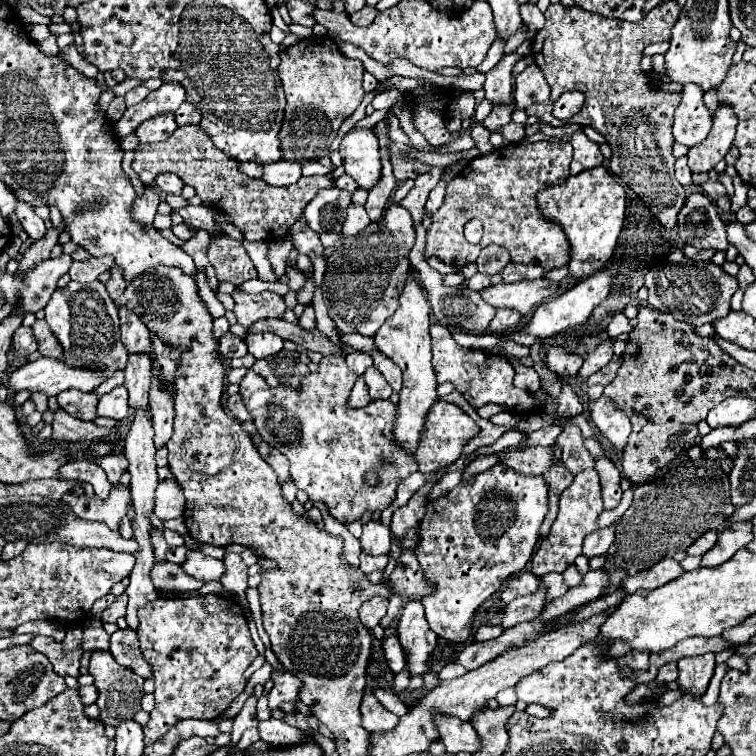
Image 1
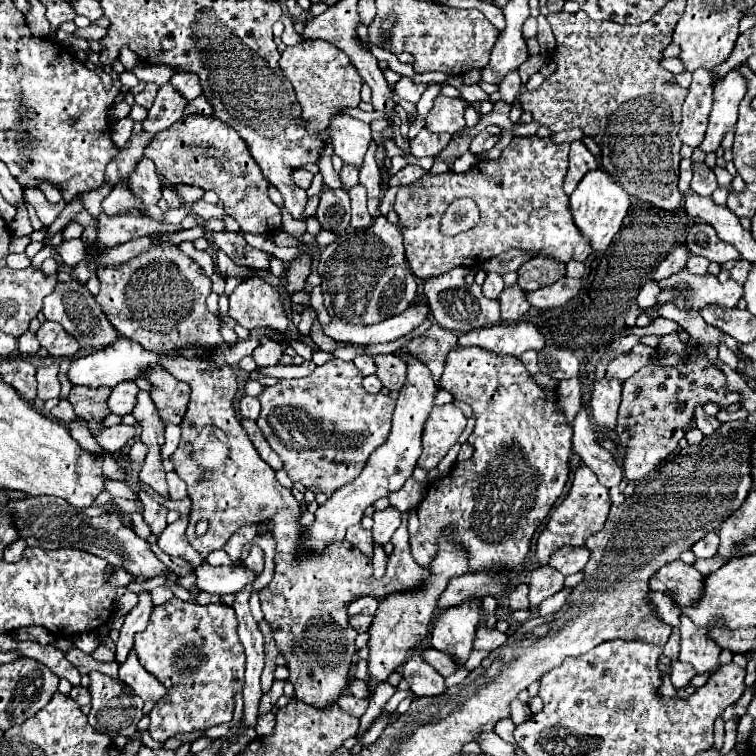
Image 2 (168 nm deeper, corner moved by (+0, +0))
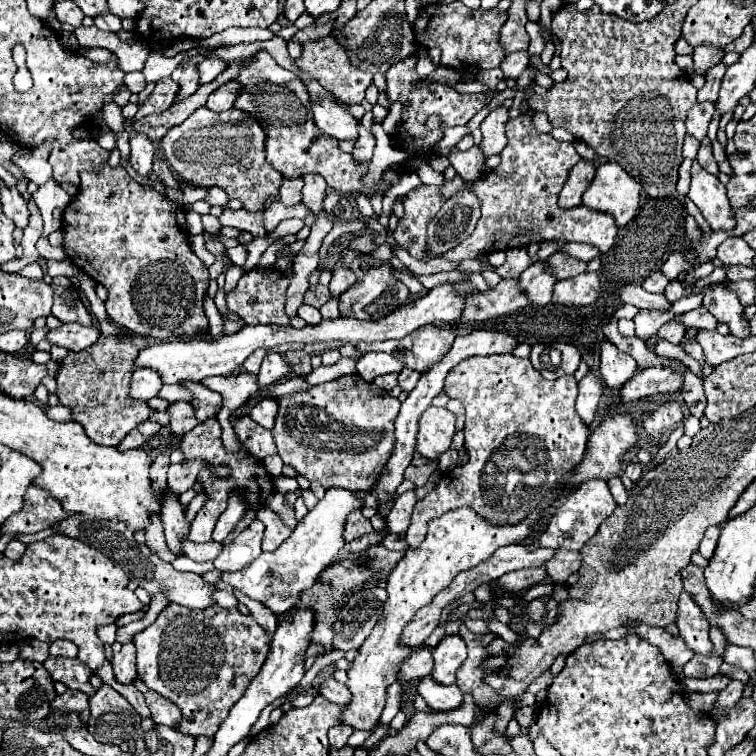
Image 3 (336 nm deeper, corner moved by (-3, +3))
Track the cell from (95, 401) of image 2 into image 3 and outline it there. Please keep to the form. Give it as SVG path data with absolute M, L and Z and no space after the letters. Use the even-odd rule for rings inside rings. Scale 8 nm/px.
M81 271L78 275L79 290L86 296L90 308L100 323L100 343L94 347L80 351L80 353L68 353L68 357L60 363L58 371L58 399L62 405L72 409L72 419L82 423L86 435L98 443L98 445L118 445L122 437L128 435L130 429L134 429L138 423L146 421L152 409L138 399L128 397L130 389L130 375L134 371L132 361L134 355L138 355L138 349L130 341L116 341L114 335L120 331L116 325L108 323L104 302L97 296L95 281Z

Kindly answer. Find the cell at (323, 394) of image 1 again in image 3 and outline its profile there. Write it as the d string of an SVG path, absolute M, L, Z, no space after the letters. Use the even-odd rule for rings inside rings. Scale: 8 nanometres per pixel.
M342 375L334 381L276 399L278 415L272 437L284 465L294 467L310 483L368 491L394 449L394 421L400 401L360 375Z

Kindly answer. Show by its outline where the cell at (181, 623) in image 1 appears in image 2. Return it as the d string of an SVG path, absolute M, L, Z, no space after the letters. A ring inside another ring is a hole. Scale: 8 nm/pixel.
M179 598L165 602L163 606L155 606L149 618L149 624L143 632L135 636L135 652L141 666L153 674L169 694L169 702L159 702L151 710L151 728L149 734L155 742L167 742L171 736L207 730L233 720L233 696L244 686L245 654L244 648L237 638L237 618L235 610L225 604L187 604Z

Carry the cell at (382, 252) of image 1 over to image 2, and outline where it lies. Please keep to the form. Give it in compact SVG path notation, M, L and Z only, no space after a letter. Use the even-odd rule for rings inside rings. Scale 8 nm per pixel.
M383 216L375 218L373 226L367 230L347 230L341 236L337 236L337 240L321 252L317 272L321 274L325 308L331 320L339 318L341 322L351 322L351 324L375 324L375 322L381 322L383 318L391 318L407 310L407 306L411 306L417 294L417 280L413 278L405 260L403 234L399 226L389 224L387 218Z

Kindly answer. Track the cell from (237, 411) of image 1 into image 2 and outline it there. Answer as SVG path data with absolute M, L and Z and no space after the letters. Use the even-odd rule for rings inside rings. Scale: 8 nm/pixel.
M243 396L243 398L241 398L241 404L239 404L239 412L241 412L243 418L257 420L257 418L259 418L259 412L261 412L261 404L259 404L257 398Z

